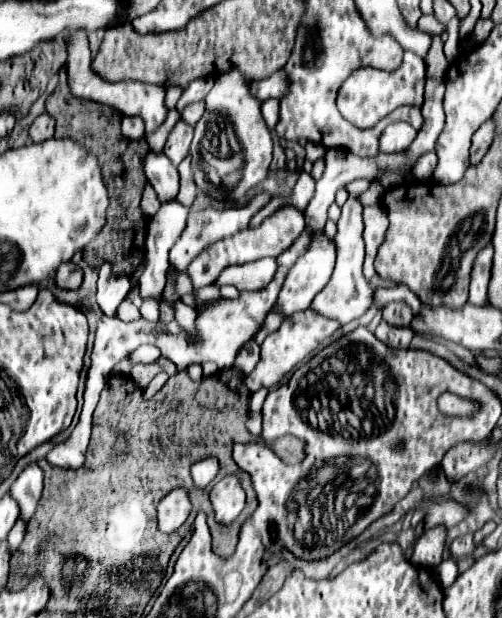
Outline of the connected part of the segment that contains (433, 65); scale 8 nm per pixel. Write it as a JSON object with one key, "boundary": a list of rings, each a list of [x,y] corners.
{"boundary":[[[433,36],[433,46],[429,48],[425,64],[427,64],[427,74],[429,76],[437,76],[437,78],[445,76],[449,62],[447,62],[447,58],[443,54],[443,42],[441,42],[439,36]]]}

